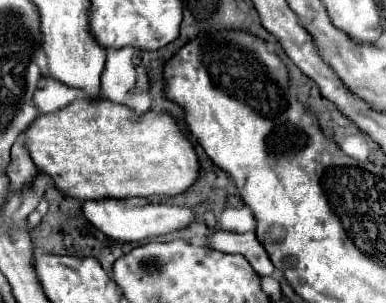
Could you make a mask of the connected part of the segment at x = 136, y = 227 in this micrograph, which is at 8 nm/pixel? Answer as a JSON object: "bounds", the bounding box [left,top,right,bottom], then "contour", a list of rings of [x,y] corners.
{"bounds":[83,199,195,243],"contour":[[[99,199],[99,201],[83,201],[83,215],[85,219],[103,231],[109,239],[115,239],[119,243],[127,241],[143,241],[147,237],[159,237],[167,235],[179,229],[189,227],[195,221],[195,213],[189,207],[179,205],[167,205],[167,203],[145,203],[145,205],[121,205],[119,199]]]}

